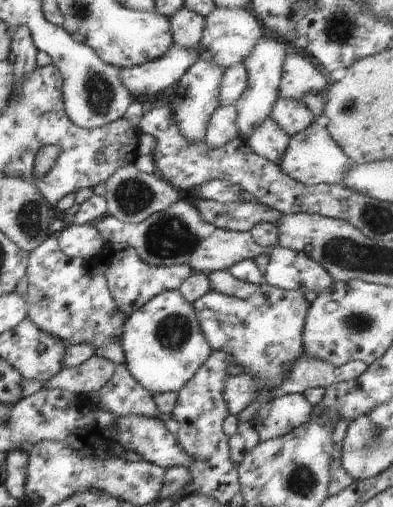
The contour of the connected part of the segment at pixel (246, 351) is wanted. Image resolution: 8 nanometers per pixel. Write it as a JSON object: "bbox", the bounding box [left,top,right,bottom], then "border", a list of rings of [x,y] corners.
{"bbox":[192,282,310,465],"border":[[[264,282],[248,298],[229,297],[211,290],[192,306],[210,348],[228,353],[235,364],[242,366],[243,374],[255,379],[261,389],[257,399],[237,414],[237,431],[229,436],[229,457],[239,465],[261,441],[253,425],[257,410],[278,396],[276,389],[303,354],[302,333],[310,304],[300,292],[279,289]]]}

